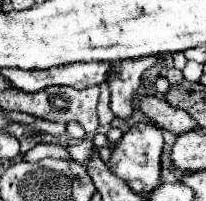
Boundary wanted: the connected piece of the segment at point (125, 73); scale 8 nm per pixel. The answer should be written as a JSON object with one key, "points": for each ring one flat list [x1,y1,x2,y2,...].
{"points":[[157,56,143,59,127,59,115,65,115,73,111,73,111,81,107,81,111,91,111,111,119,119,129,119,135,111,135,97,141,85,145,69,149,69,157,61]]}

